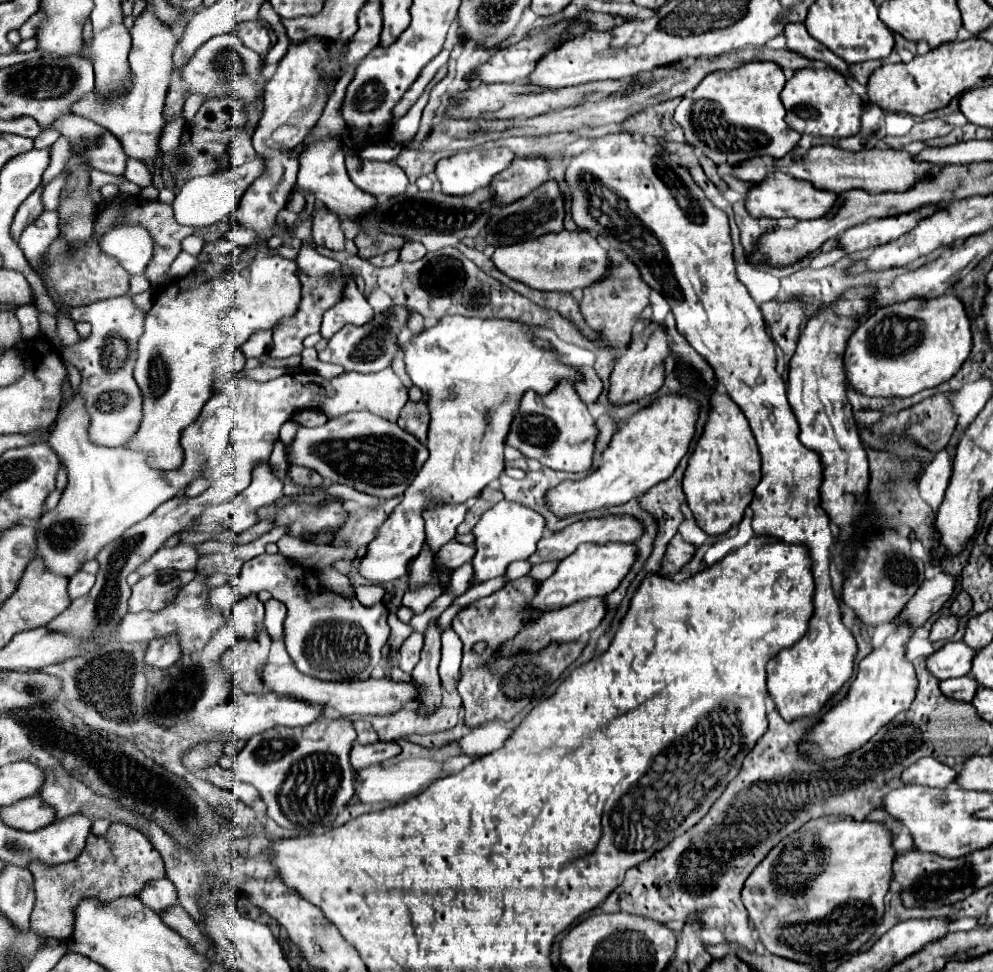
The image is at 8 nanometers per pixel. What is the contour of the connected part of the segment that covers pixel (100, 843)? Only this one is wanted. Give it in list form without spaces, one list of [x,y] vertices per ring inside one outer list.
[[[112,824],[108,830],[108,836],[92,836],[90,834],[88,844],[84,846],[84,852],[76,860],[70,860],[68,864],[48,866],[48,864],[32,862],[28,868],[34,876],[34,890],[36,890],[36,904],[34,904],[34,910],[30,916],[30,928],[44,938],[56,938],[56,940],[70,938],[72,926],[74,926],[72,910],[82,898],[116,900],[120,896],[136,896],[148,880],[164,878],[164,862],[162,862],[160,854],[152,848],[148,838],[142,836],[142,832],[138,832],[136,828],[126,826],[126,824]]]

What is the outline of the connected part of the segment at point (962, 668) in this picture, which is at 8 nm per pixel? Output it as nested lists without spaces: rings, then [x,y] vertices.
[[[948,642],[938,652],[934,652],[932,656],[928,656],[926,668],[938,680],[960,678],[960,676],[970,674],[974,656],[976,656],[976,650],[968,648],[964,642]]]

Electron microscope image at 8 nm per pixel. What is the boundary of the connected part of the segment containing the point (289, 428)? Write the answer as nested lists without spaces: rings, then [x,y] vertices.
[[[288,420],[288,422],[282,426],[282,430],[280,430],[280,440],[282,440],[282,444],[284,444],[284,450],[286,450],[286,462],[288,462],[288,464],[290,464],[288,448],[290,448],[292,440],[294,440],[294,436],[296,436],[298,428],[300,428],[300,426],[298,426],[294,420]]]

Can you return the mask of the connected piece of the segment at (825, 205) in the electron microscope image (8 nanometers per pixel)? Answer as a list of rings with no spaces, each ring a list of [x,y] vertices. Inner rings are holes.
[[[776,172],[776,174],[770,174],[764,182],[752,186],[752,190],[746,196],[746,210],[754,218],[812,220],[812,218],[824,216],[832,208],[832,204],[836,204],[836,200],[838,200],[838,194],[812,188],[812,184],[808,184],[806,180],[796,180],[788,174]]]

